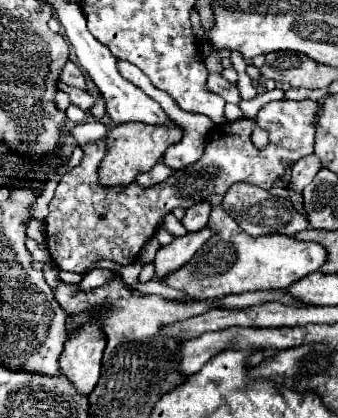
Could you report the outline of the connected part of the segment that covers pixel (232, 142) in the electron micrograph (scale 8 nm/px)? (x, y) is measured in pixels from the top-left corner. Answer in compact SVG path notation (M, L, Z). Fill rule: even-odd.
M278 100L266 104L254 120L242 118L236 122L222 122L220 126L214 126L204 156L196 164L176 170L168 180L152 188L140 188L136 182L124 188L100 186L98 166L106 154L106 144L104 140L84 144L82 162L60 178L48 206L46 244L54 264L68 272L86 272L86 268L98 260L112 260L126 266L138 260L142 246L154 236L160 218L170 214L176 206L190 208L210 194L226 194L226 190L240 180L254 182L264 190L270 190L272 186L286 188L294 162L314 152L316 114L318 102L314 100ZM256 124L268 132L268 144L264 148L252 144L252 130Z

